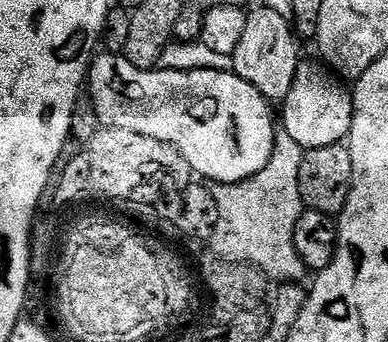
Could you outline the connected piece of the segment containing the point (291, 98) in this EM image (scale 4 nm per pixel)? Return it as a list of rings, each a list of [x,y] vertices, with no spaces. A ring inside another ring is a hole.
[[[304,59],[296,70],[292,88],[281,101],[283,107],[283,120],[281,116],[281,128],[287,131],[287,136],[300,150],[308,150],[323,147],[333,147],[335,144],[343,144],[351,135],[353,126],[353,102],[351,92],[343,89],[342,83],[318,59]]]

